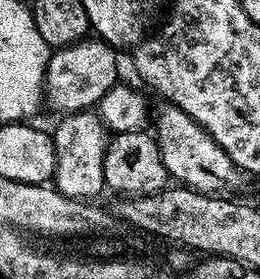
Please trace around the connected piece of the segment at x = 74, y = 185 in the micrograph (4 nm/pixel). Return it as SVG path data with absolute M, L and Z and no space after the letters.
M89 109L65 114L54 130L56 145L56 174L54 186L57 191L71 199L92 201L100 190L105 190L104 158L108 152L110 131L95 110Z

